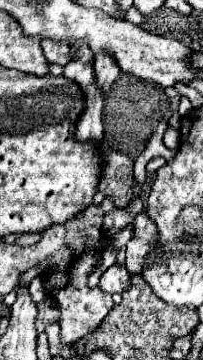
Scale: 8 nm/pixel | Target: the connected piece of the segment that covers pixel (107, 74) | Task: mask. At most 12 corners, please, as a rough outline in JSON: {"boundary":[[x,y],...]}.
{"boundary":[[110,54],[94,58],[98,86],[108,90],[120,76]]}

